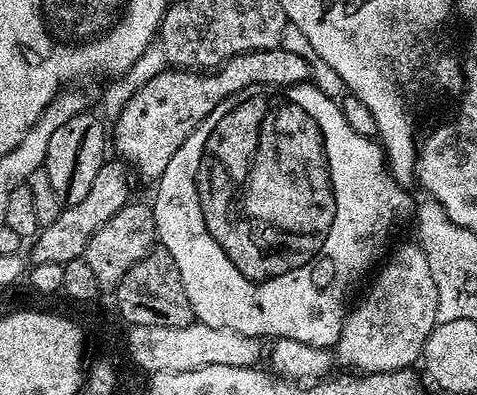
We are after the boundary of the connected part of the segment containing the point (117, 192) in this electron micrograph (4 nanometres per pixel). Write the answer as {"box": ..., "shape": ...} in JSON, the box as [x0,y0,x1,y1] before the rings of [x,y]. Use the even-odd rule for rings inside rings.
{"box":[30,158,133,265],"shape":[[[111,158],[104,162],[101,170],[97,170],[97,178],[89,189],[89,194],[85,194],[85,199],[77,202],[77,206],[64,208],[53,226],[45,226],[39,235],[34,237],[30,245],[30,263],[37,265],[41,262],[57,262],[64,265],[71,260],[80,259],[95,231],[105,226],[105,222],[109,222],[109,218],[113,218],[113,214],[117,214],[117,210],[124,208],[132,199],[131,180],[133,181],[132,173],[122,159]]]}

